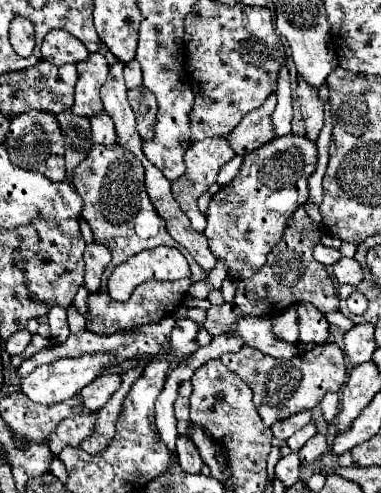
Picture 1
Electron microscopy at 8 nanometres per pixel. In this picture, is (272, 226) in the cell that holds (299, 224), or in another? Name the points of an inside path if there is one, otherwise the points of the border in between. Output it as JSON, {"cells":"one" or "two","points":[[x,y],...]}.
{"cells":"two","points":[[237,282],[242,279],[249,279],[256,271],[259,271],[266,265],[267,256],[282,239],[289,218],[300,205],[308,204]]}

